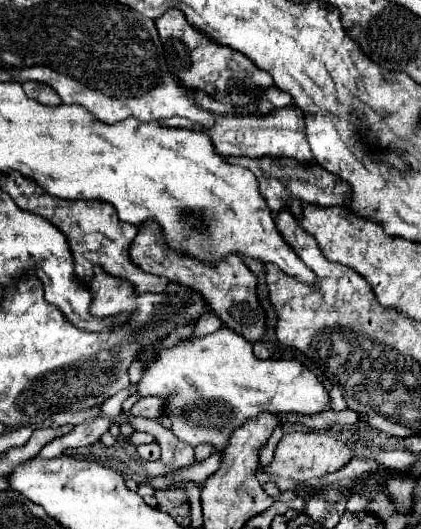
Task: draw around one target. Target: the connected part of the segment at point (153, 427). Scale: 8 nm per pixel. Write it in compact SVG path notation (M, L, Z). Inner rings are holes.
M123 412L115 418L115 424L131 424L135 430L141 432L149 432L157 438L159 446L161 446L161 462L169 468L169 470L177 470L181 466L191 466L195 464L195 452L193 446L189 446L187 442L181 442L171 430L163 428L157 420L149 420L149 418L127 418Z

